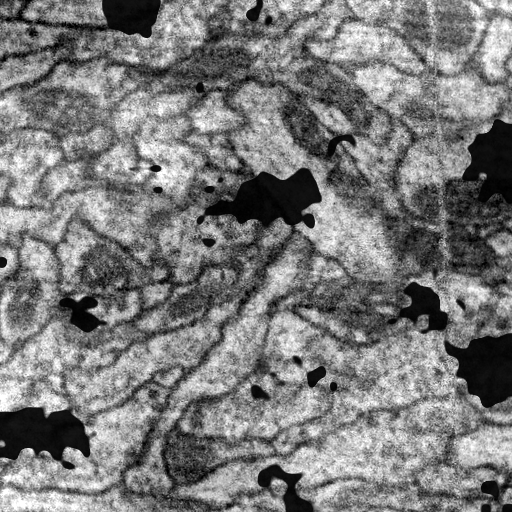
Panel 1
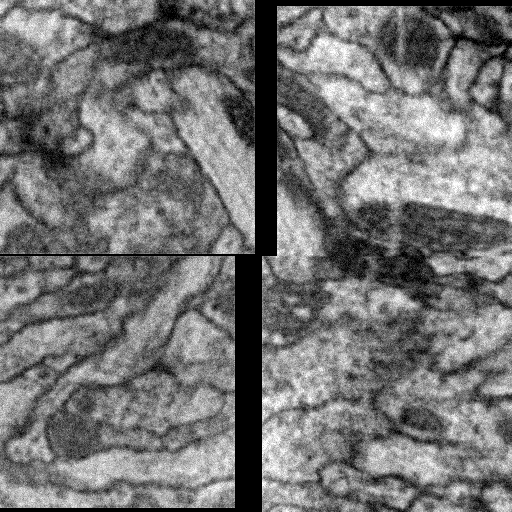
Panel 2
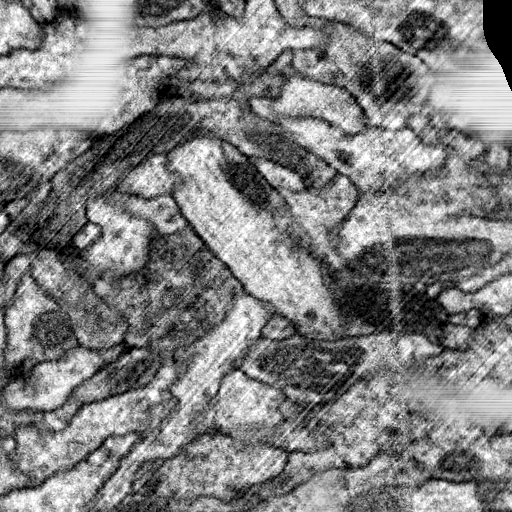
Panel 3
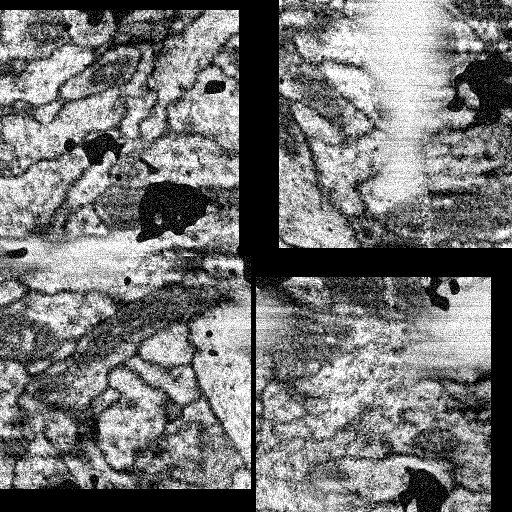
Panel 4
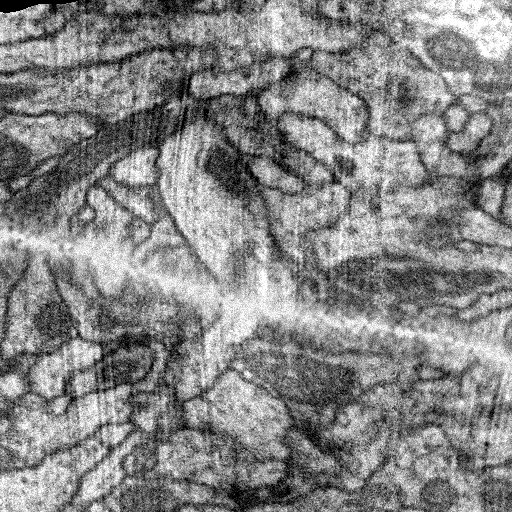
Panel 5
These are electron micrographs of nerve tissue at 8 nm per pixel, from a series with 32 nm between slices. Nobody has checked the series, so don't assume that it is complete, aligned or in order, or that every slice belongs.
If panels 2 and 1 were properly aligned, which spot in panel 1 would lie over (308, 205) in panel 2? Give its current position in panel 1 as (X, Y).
(364, 202)

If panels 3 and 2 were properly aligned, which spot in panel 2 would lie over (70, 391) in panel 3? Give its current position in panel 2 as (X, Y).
(15, 308)

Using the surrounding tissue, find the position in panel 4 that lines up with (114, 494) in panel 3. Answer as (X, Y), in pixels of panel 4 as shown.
(93, 186)

